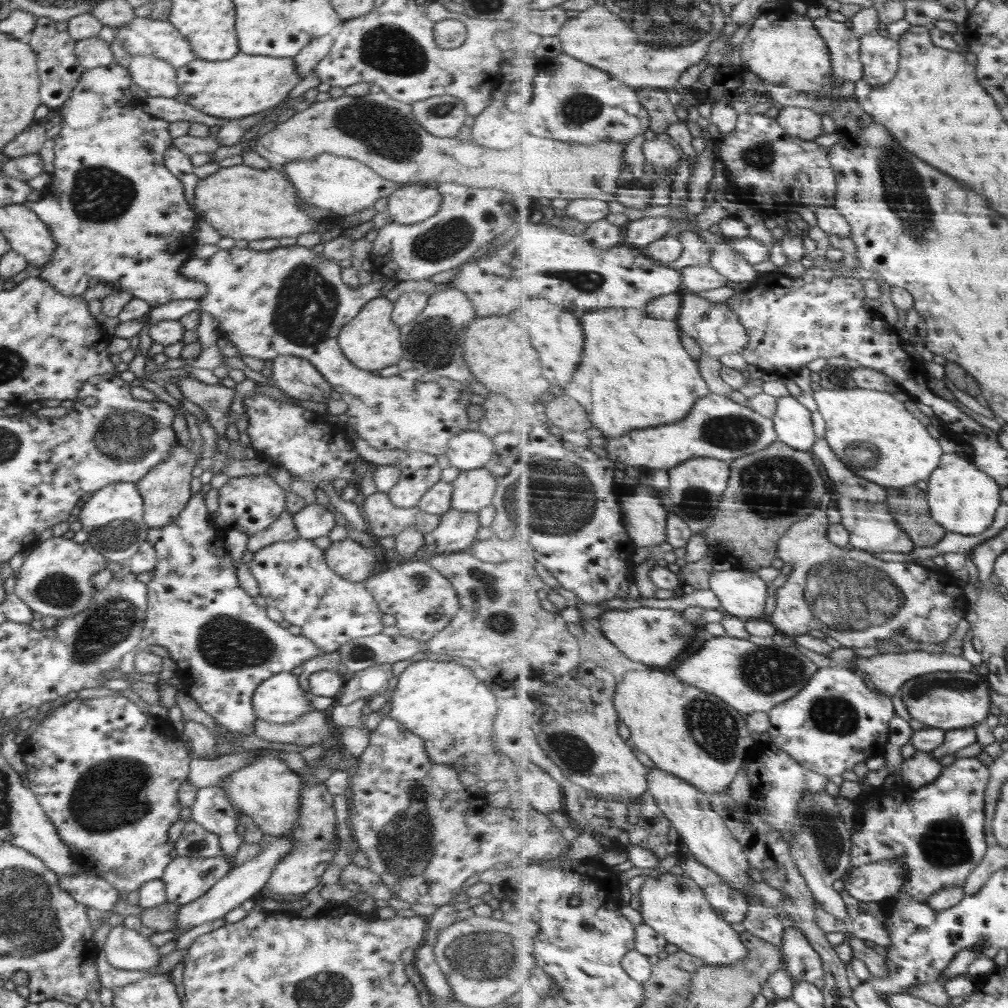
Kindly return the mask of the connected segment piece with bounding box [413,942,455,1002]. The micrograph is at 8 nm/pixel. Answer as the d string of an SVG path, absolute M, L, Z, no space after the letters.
M425 942L415 950L414 964L426 988L433 996L452 1002L455 1000L452 985L446 980L446 974L436 962L433 946Z

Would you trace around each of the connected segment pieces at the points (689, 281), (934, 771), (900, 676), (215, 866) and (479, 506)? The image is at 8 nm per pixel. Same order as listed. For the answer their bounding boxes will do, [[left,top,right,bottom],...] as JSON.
[[680,265,730,293],[902,751,947,790],[852,650,975,696],[161,855,233,905],[451,467,497,516]]

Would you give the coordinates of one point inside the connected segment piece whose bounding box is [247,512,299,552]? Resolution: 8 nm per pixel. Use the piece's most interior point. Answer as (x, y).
(283, 529)

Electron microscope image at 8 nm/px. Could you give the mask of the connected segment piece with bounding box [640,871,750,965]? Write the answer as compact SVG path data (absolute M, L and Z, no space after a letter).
M670 871L658 875L658 877L655 874L650 874L641 888L641 904L640 911L643 913L646 923L653 926L660 934L664 934L680 950L685 950L694 956L704 958L708 965L736 964L744 961L750 954L750 950L743 941L741 934L732 928L731 922L724 919L715 905L709 900L705 889L690 875L676 875L670 873Z

